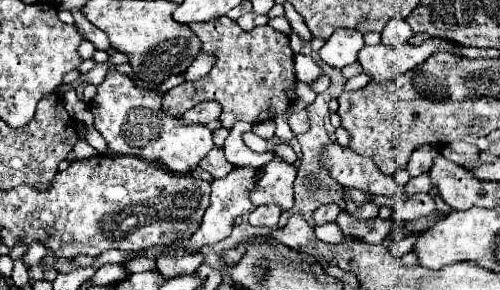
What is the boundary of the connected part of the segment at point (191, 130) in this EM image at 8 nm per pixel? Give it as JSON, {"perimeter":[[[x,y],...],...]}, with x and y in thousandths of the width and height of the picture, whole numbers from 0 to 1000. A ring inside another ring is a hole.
{"perimeter":[[[220,241],[208,283],[196,297],[192,338],[180,352],[180,386],[188,400],[184,434],[204,462],[224,524],[320,559],[336,586],[368,600],[396,572],[396,559],[428,510],[424,448],[396,428],[372,434],[360,407],[332,400],[320,379],[320,352],[324,324],[296,303],[280,310],[256,262]]]}

